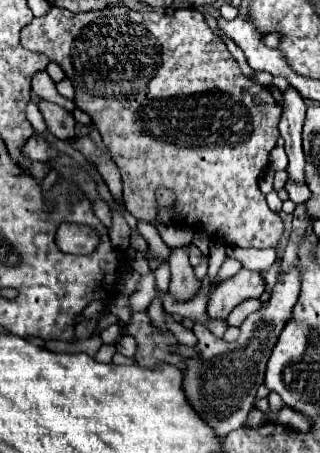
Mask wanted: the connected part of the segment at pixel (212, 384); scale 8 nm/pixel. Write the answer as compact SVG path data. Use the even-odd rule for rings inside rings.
M290 266L282 272L282 280L270 290L270 300L262 304L258 312L252 312L240 326L240 336L236 342L226 344L202 324L194 324L194 334L198 336L198 358L186 362L184 372L184 392L194 406L194 410L216 430L218 436L228 436L232 430L246 426L248 412L254 406L256 390L264 382L266 362L272 348L276 346L280 332L292 318L294 304L300 296L300 266Z

